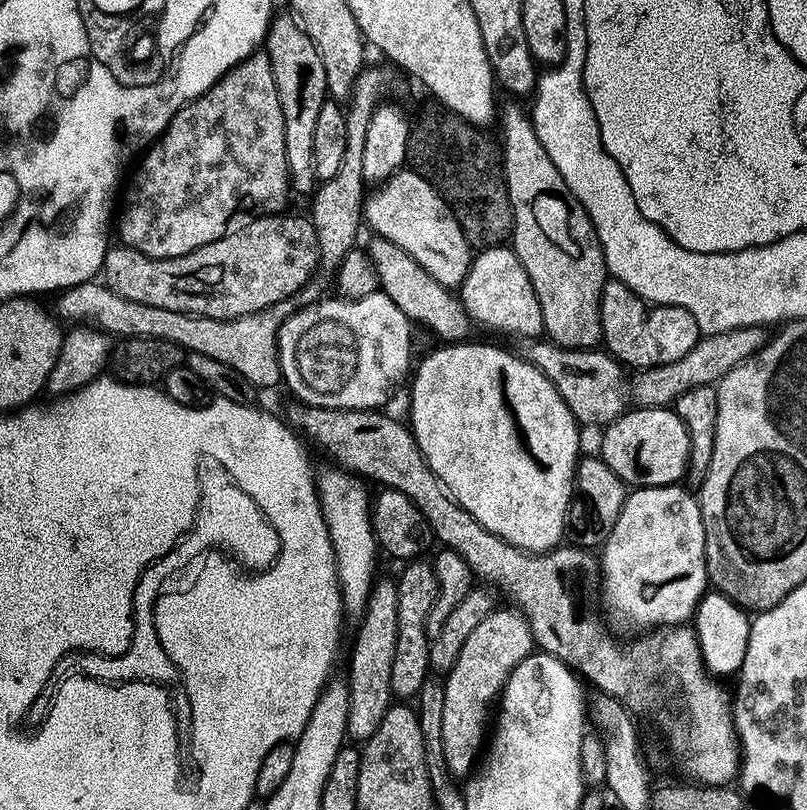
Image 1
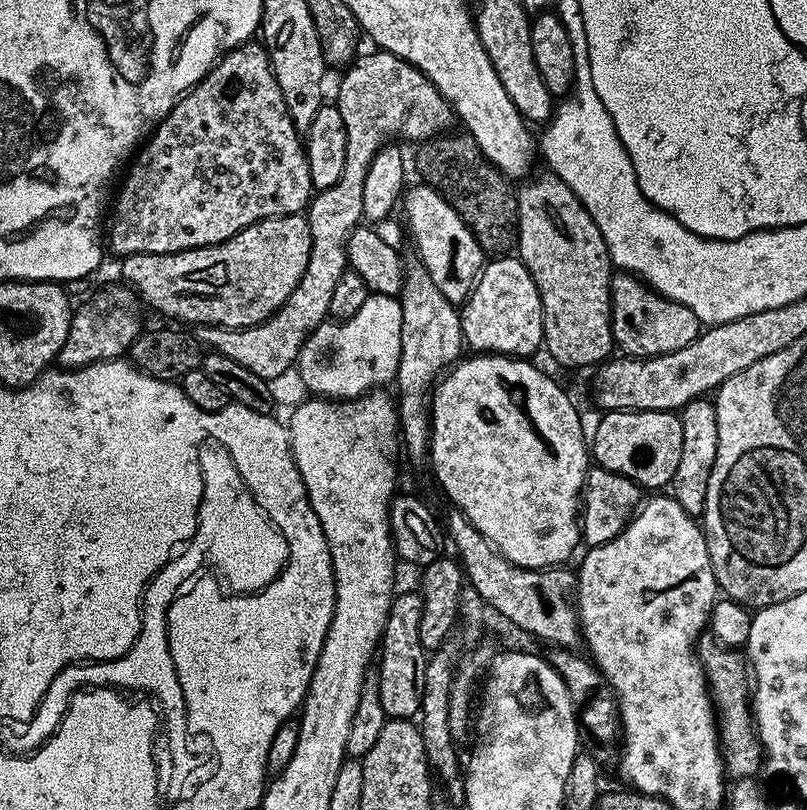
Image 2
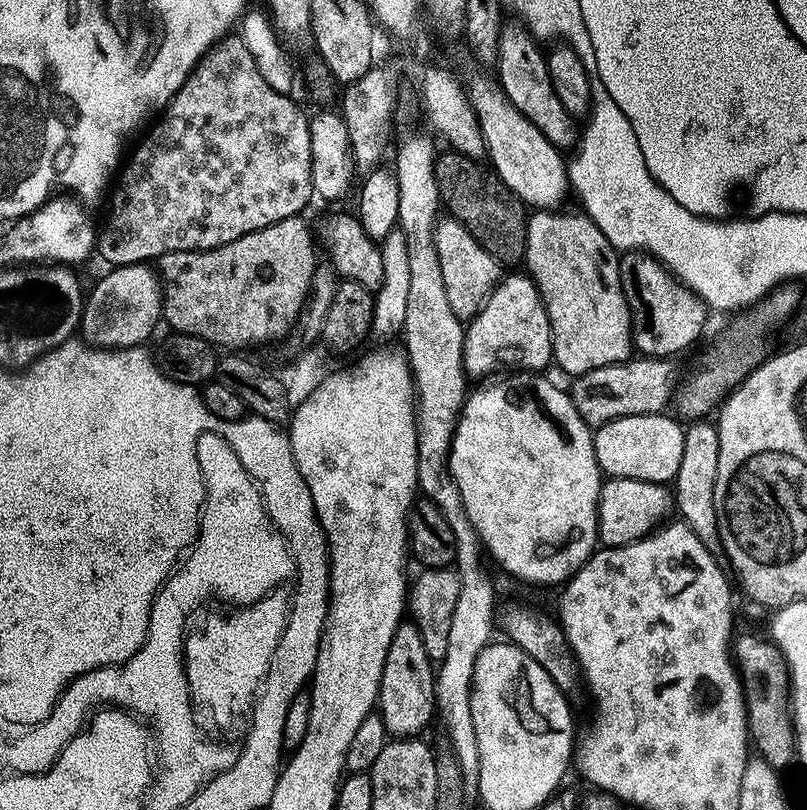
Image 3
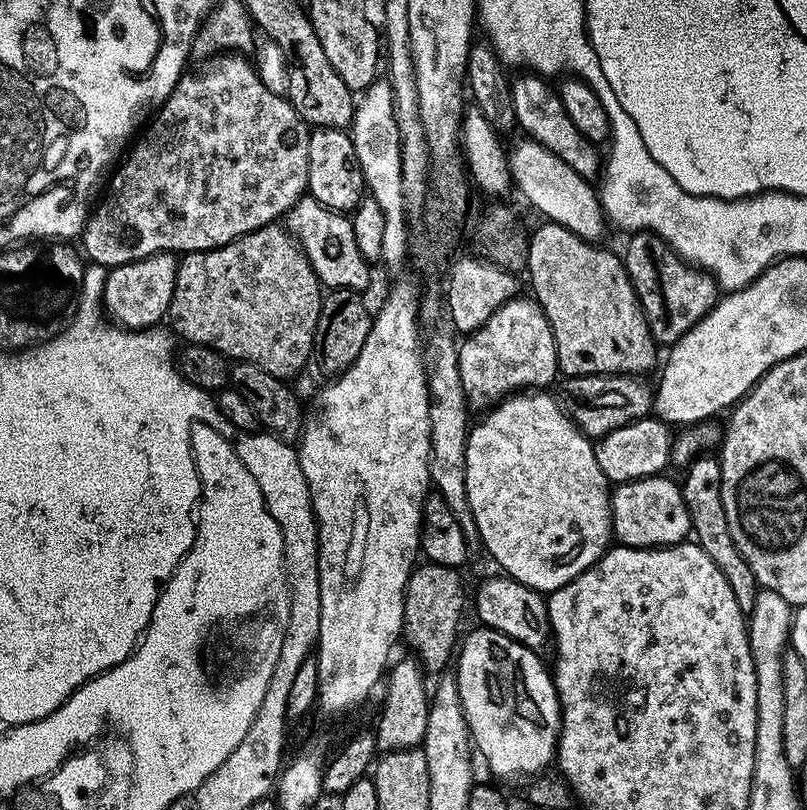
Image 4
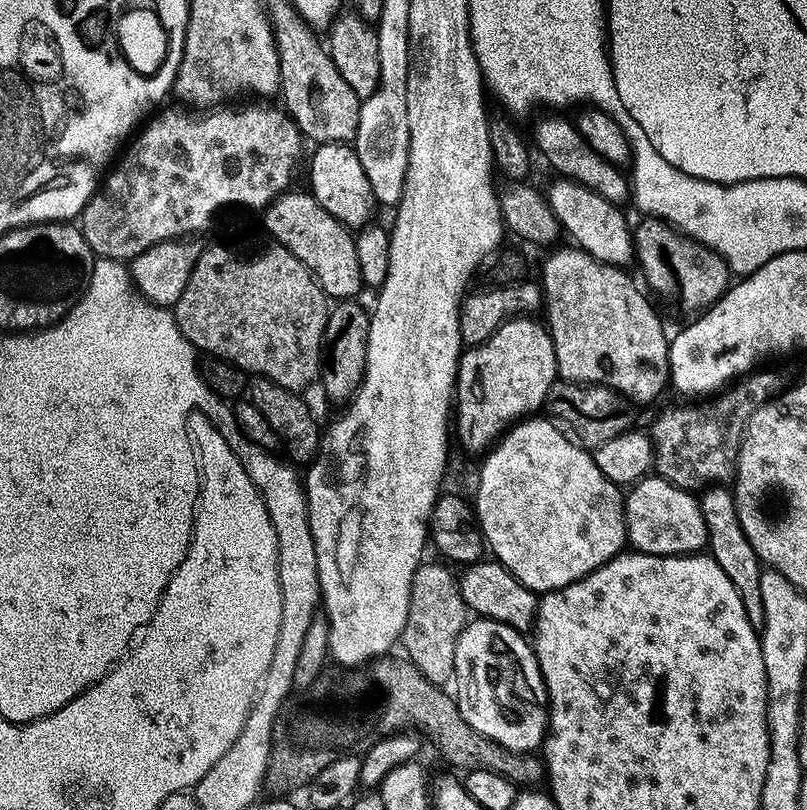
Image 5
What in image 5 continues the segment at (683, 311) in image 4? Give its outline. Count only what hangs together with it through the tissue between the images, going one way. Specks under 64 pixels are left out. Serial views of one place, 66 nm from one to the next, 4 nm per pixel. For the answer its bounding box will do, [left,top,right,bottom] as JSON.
[634,219,733,313]

